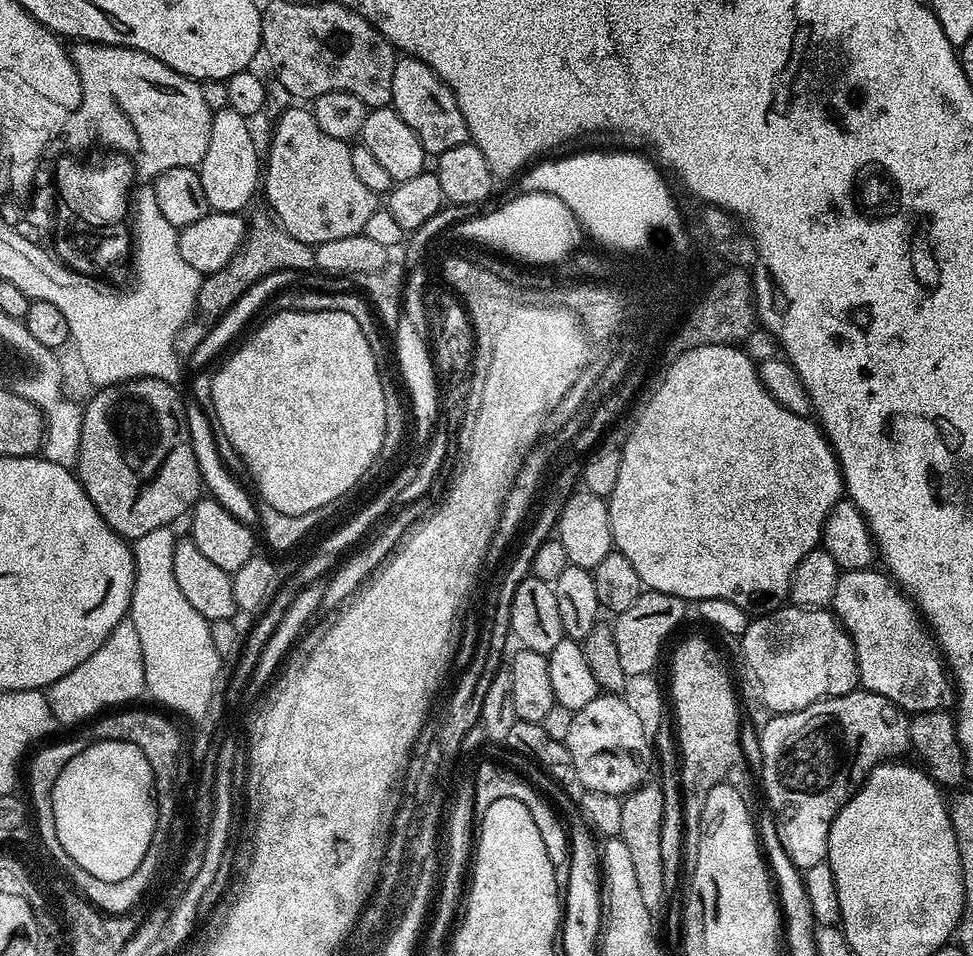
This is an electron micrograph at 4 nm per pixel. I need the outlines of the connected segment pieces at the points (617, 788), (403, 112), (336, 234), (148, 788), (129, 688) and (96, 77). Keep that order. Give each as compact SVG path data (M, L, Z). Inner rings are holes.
M598 694L590 702L586 702L586 706L582 706L582 710L578 710L572 714L572 721L570 722L570 734L567 738L568 753L572 759L571 771L576 772L576 776L580 779L581 789L590 792L601 792L602 794L610 794L611 796L623 797L625 794L632 791L633 788L637 787L638 779L636 780L636 775L639 774L640 768L640 751L644 747L649 746L650 740L642 728L642 724L638 722L637 715L631 710L630 706L627 704L623 695L620 694Z
M413 56L397 59L394 66L394 82L392 83L391 107L418 134L418 142L422 142L425 153L429 157L441 156L446 150L454 150L454 146L469 143L470 137L466 118L462 118L462 110L458 106L455 94L426 66Z
M288 107L274 120L262 192L268 195L271 211L284 231L313 246L363 233L370 214L376 212L378 196L354 174L351 153L349 141L325 134L307 107Z
M97 740L89 743L80 754L70 758L58 774L52 791L52 821L61 838L62 847L76 856L78 867L91 870L98 878L116 880L142 862L156 831L156 798L150 763L138 746L124 741Z
M131 622L119 624L110 638L106 638L106 642L98 646L98 650L94 650L86 662L82 662L82 666L74 666L70 674L58 678L58 682L48 685L46 689L52 719L57 725L76 724L79 720L91 721L105 710L131 705L145 692L142 642Z
M76 42L71 45L70 55L85 88L82 111L71 121L78 143L88 144L93 140L96 144L109 144L116 148L112 150L129 157L135 171L144 178L155 178L171 168L196 168L206 158L213 113L202 99L197 81L170 70L170 66L150 54L142 54L142 50L119 48L116 44Z

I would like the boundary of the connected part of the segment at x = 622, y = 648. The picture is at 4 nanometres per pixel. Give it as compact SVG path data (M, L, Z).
M648 590L637 595L636 601L615 617L612 629L614 642L617 643L619 661L627 677L646 675L653 671L652 667L659 662L660 651L663 650L668 635L684 620L684 608L685 601L676 596Z

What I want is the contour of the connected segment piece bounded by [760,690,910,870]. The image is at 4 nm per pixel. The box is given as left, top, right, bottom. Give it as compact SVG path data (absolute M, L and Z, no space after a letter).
M857 690L845 696L830 696L819 700L797 712L776 714L764 724L760 732L760 768L764 771L762 792L772 803L776 815L775 839L782 842L782 850L798 869L825 863L826 845L830 826L848 799L864 785L873 768L879 764L900 758L909 751L909 717L891 704L882 694Z

